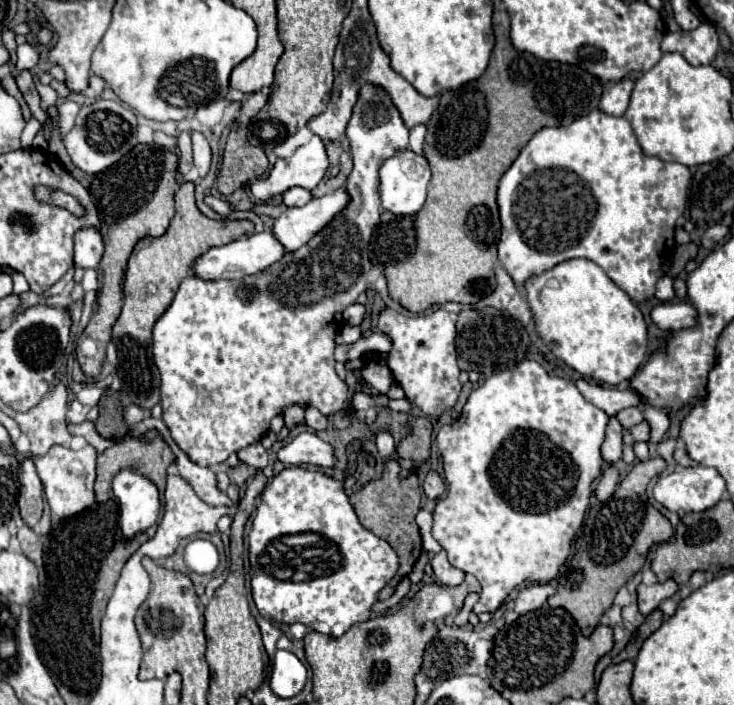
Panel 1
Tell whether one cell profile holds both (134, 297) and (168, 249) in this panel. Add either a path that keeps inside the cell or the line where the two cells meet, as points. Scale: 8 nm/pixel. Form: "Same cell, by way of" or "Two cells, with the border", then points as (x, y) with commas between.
Same cell, by way of (144, 268)

